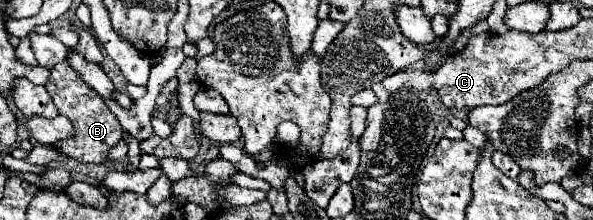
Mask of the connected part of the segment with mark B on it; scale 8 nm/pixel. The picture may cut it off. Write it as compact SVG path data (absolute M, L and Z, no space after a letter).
M66 61L58 63L50 71L52 71L52 75L50 75L46 91L50 93L58 113L66 115L72 121L74 131L76 131L76 135L72 139L68 139L68 143L58 143L56 149L60 149L62 153L66 153L66 155L70 155L82 163L104 163L104 161L108 161L110 149L122 139L122 129L120 129L118 119L110 113L110 109L100 99L100 95L94 89L90 89Z

